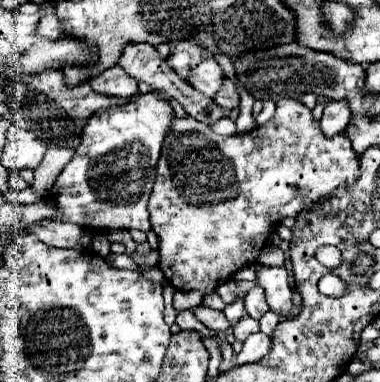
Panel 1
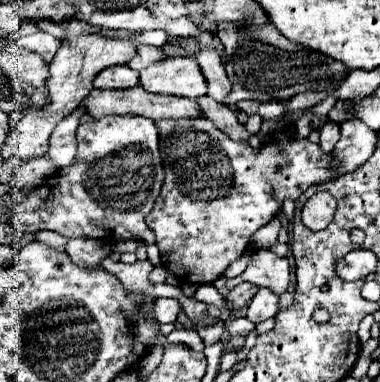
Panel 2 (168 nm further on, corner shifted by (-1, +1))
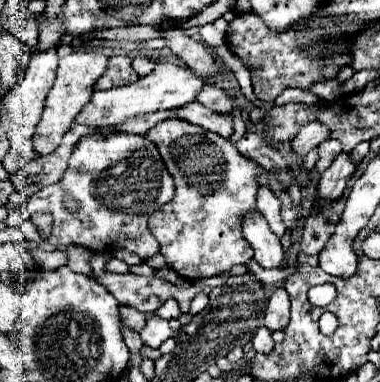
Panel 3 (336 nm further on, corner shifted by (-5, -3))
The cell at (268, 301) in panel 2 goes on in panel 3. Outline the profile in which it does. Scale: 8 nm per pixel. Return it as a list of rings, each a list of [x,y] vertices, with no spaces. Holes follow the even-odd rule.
[[[277,288],[267,300],[263,322],[269,330],[283,330],[289,322],[289,294],[285,292],[285,288]]]

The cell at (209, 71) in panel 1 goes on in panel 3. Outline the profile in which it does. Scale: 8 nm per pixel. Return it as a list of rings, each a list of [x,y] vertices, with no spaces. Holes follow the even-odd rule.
[[[159,62],[151,74],[139,78],[137,82],[133,82],[125,88],[111,88],[111,90],[95,92],[93,98],[89,100],[89,104],[77,114],[75,122],[87,124],[87,126],[113,126],[113,124],[125,122],[137,114],[143,114],[143,112],[179,108],[179,106],[193,102],[199,96],[199,92],[203,90],[203,86],[205,86],[205,82],[199,76],[195,76],[189,68],[175,66],[171,62]]]

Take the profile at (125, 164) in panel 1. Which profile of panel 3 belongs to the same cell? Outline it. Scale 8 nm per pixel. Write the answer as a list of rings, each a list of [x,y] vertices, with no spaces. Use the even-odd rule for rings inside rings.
[[[113,132],[113,134],[91,134],[81,138],[75,148],[73,148],[73,156],[69,160],[69,166],[63,174],[63,178],[53,184],[53,186],[45,186],[39,192],[35,192],[25,206],[23,212],[23,224],[21,230],[25,234],[27,240],[31,242],[41,242],[41,234],[37,230],[37,226],[33,224],[31,216],[35,212],[47,212],[53,216],[53,230],[51,236],[47,238],[47,242],[55,244],[55,246],[83,246],[91,252],[111,252],[117,248],[125,248],[129,252],[135,252],[139,258],[149,258],[153,254],[159,252],[159,244],[155,240],[155,236],[149,232],[147,226],[147,218],[159,210],[165,202],[169,202],[175,194],[175,186],[173,186],[173,178],[165,168],[165,162],[161,158],[161,154],[157,152],[157,146],[141,134],[131,134],[131,132]],[[65,198],[73,198],[81,204],[79,212],[71,212],[63,206]]]

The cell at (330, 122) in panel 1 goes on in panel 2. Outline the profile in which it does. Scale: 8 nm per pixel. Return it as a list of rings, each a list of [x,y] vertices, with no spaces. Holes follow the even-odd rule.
[[[325,122],[323,126],[321,126],[321,150],[325,152],[325,154],[329,154],[329,152],[333,152],[333,148],[335,148],[335,144],[337,144],[337,140],[339,140],[339,124],[335,124],[335,122]]]

